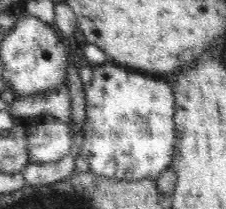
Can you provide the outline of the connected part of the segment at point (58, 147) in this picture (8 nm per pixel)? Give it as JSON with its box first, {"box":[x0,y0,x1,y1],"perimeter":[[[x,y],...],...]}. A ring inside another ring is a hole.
{"box":[27,117,75,163],"perimeter":[[[47,117],[45,122],[27,124],[27,155],[29,161],[37,163],[57,162],[71,152],[75,144],[73,120],[67,122],[55,117]]]}

